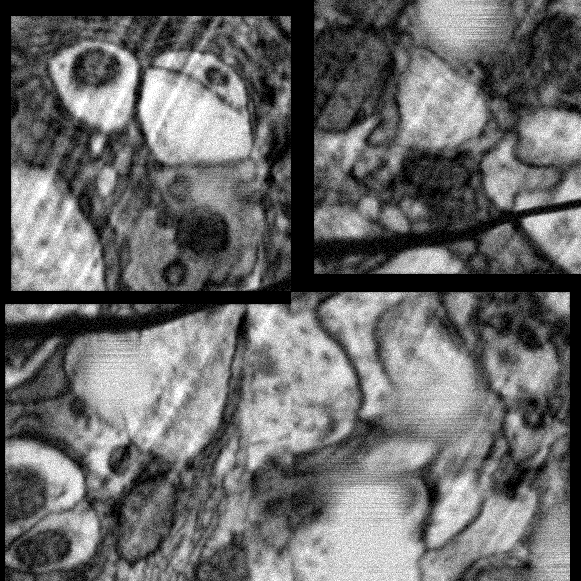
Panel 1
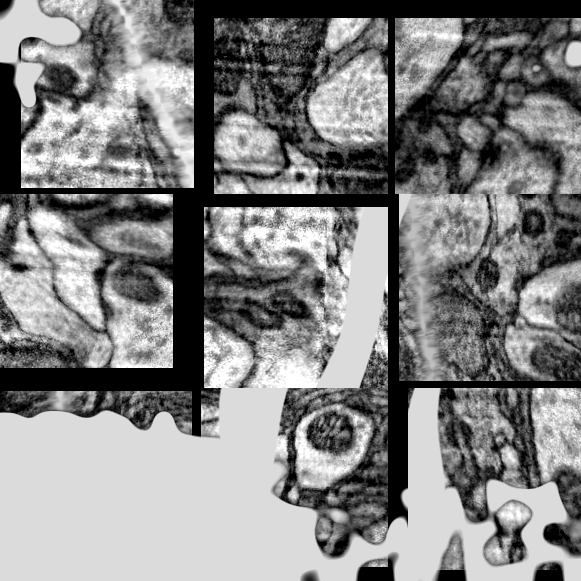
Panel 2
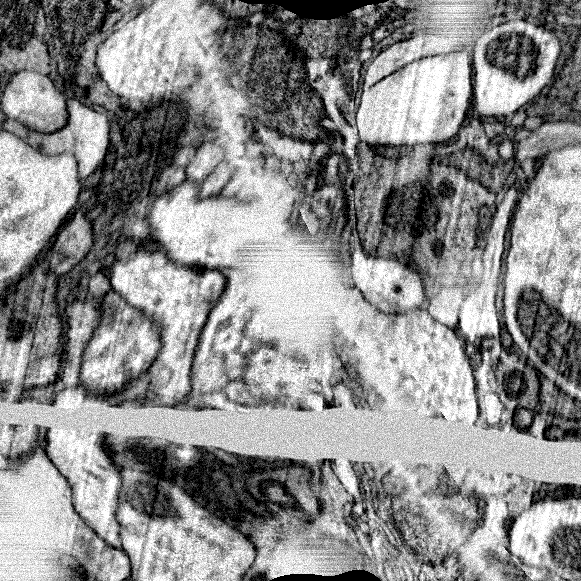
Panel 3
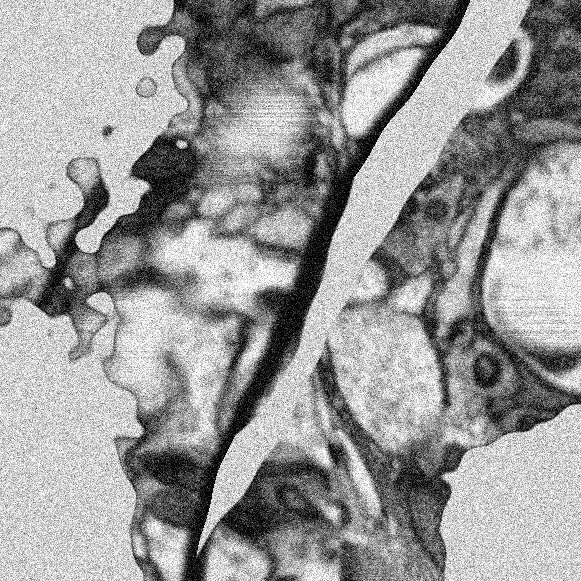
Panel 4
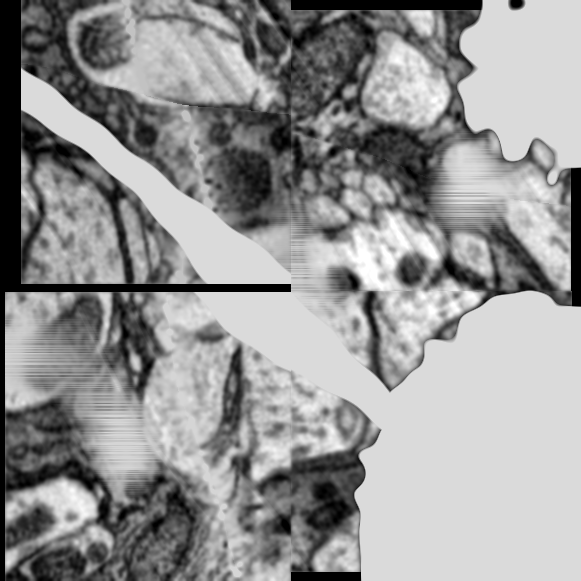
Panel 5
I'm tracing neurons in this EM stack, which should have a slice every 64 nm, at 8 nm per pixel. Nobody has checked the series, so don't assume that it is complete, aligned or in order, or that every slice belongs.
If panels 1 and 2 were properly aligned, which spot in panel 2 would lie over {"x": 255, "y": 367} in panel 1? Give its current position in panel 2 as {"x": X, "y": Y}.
{"x": 134, "y": 150}

